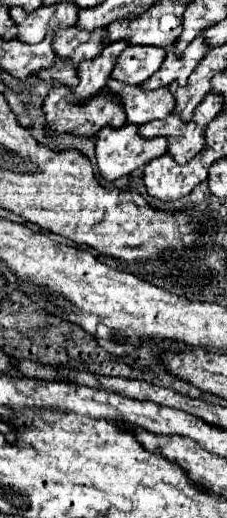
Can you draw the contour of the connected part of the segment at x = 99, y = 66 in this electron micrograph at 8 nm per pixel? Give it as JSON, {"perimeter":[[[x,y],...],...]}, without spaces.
{"perimeter":[[[117,40],[117,42],[109,44],[103,50],[103,54],[99,54],[97,58],[85,60],[79,64],[79,86],[73,90],[79,100],[87,100],[87,98],[95,96],[107,84],[113,64],[115,64],[115,58],[127,46],[129,46],[127,40]]]}

